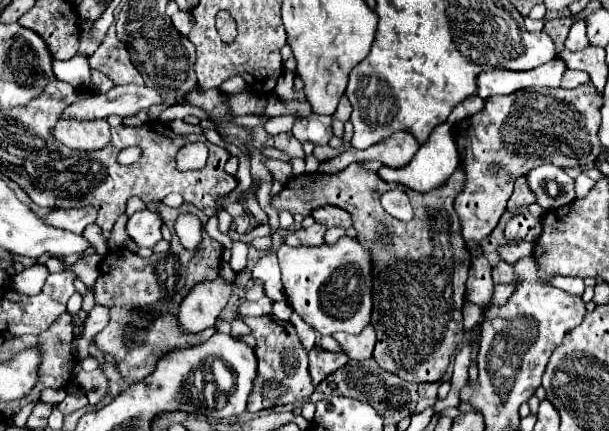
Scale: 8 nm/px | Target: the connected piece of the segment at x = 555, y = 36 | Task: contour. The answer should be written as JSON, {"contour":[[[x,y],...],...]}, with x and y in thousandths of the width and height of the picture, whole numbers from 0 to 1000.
{"contour":[[[913,42],[913,46],[900,46],[893,56],[893,74],[900,74],[903,88],[913,97],[916,121],[926,116],[926,93],[933,84],[933,70],[936,70],[939,51],[943,51],[939,42]]]}

